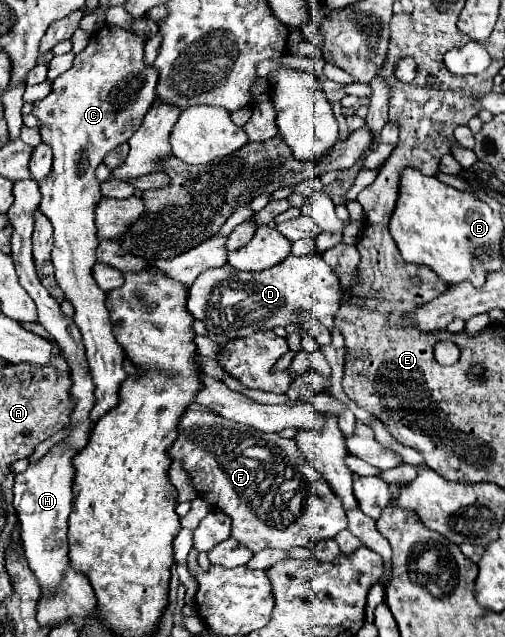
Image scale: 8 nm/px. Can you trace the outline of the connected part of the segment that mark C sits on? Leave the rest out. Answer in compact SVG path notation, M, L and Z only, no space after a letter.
M105 24L95 36L91 36L87 48L79 52L73 60L73 66L63 72L59 78L53 82L53 90L47 98L41 102L35 102L33 114L41 122L41 138L45 144L51 146L53 150L53 170L47 180L39 184L41 190L41 204L39 210L49 218L53 224L53 252L51 252L51 262L55 266L55 278L57 286L63 290L65 298L73 304L75 308L75 324L81 330L83 344L87 350L87 362L93 374L95 382L95 406L91 410L91 422L95 422L99 416L109 412L117 404L117 390L119 384L127 378L127 372L123 370L123 348L115 342L113 332L111 332L111 322L109 322L109 312L105 308L105 292L95 286L95 280L91 276L91 268L95 264L95 248L99 244L97 240L97 228L95 228L95 206L101 200L101 182L95 178L95 168L103 162L105 154L119 144L127 142L133 132L139 128L145 112L153 106L155 102L155 86L157 86L157 70L153 66L143 64L143 42L139 36L131 34L125 28Z

